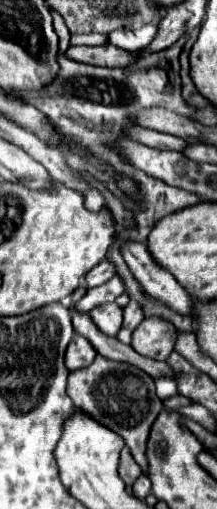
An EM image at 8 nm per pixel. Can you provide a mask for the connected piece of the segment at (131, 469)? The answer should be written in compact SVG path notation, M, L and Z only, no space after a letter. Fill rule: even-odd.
M125 446L121 450L121 458L119 458L119 476L127 486L133 486L133 482L137 480L137 476L141 474L141 468L137 466L137 462L133 460L133 456L129 454L129 448Z

